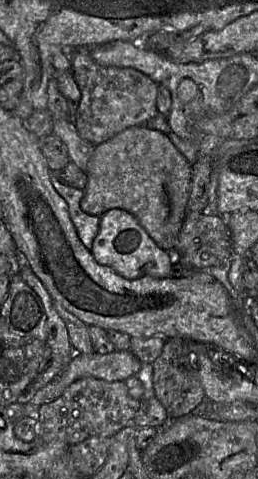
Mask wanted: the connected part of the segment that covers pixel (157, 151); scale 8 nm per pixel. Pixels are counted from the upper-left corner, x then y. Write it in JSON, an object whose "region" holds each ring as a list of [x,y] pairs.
{"region":[[[131,126],[94,146],[86,169],[87,185],[80,201],[87,214],[101,216],[111,209],[131,213],[163,249],[175,251],[188,214],[192,165],[169,136],[145,126]]]}

